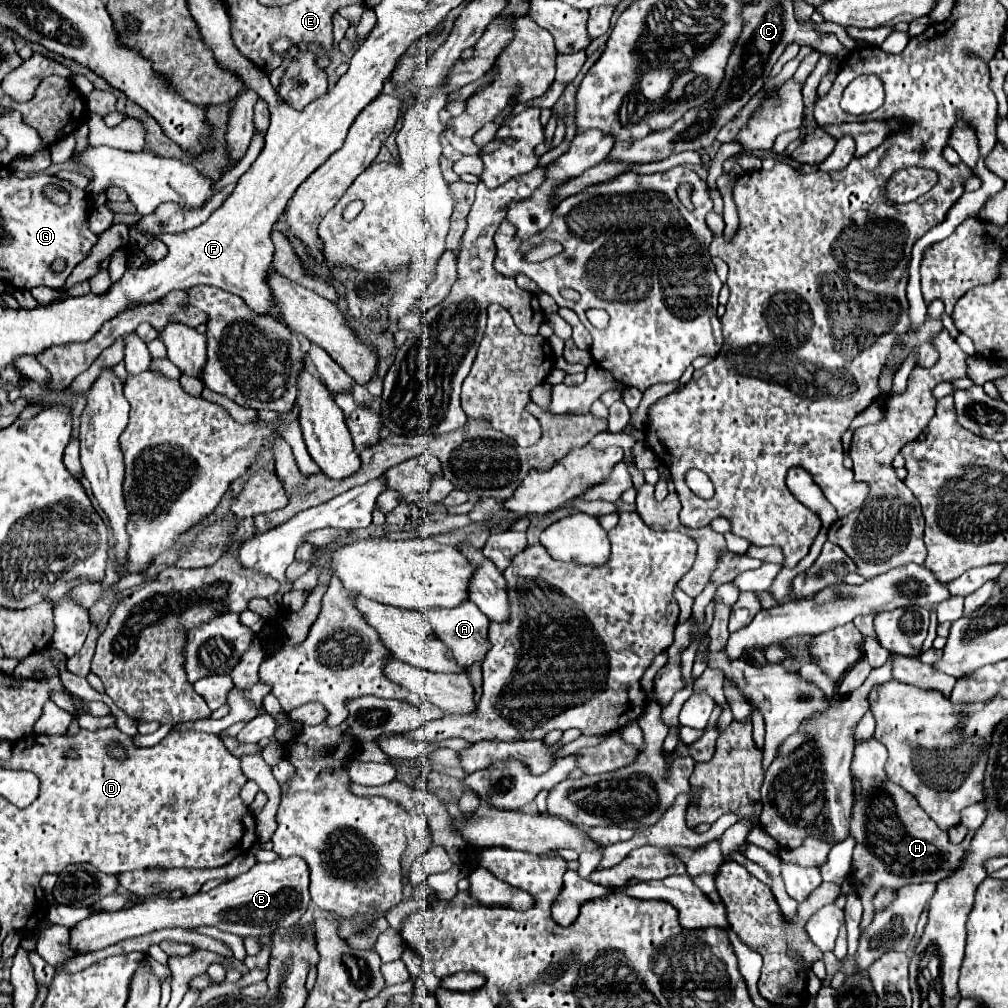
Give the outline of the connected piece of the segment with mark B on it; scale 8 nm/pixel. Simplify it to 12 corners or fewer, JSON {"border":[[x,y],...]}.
{"border":[[277,858],[209,892],[91,914],[75,952],[161,928],[241,938],[299,922],[309,868]]}

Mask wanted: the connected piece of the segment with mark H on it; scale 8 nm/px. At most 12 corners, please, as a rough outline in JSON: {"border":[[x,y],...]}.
{"border":[[855,746],[851,878],[861,930],[879,888],[939,882],[963,846],[887,778],[885,746]]}

